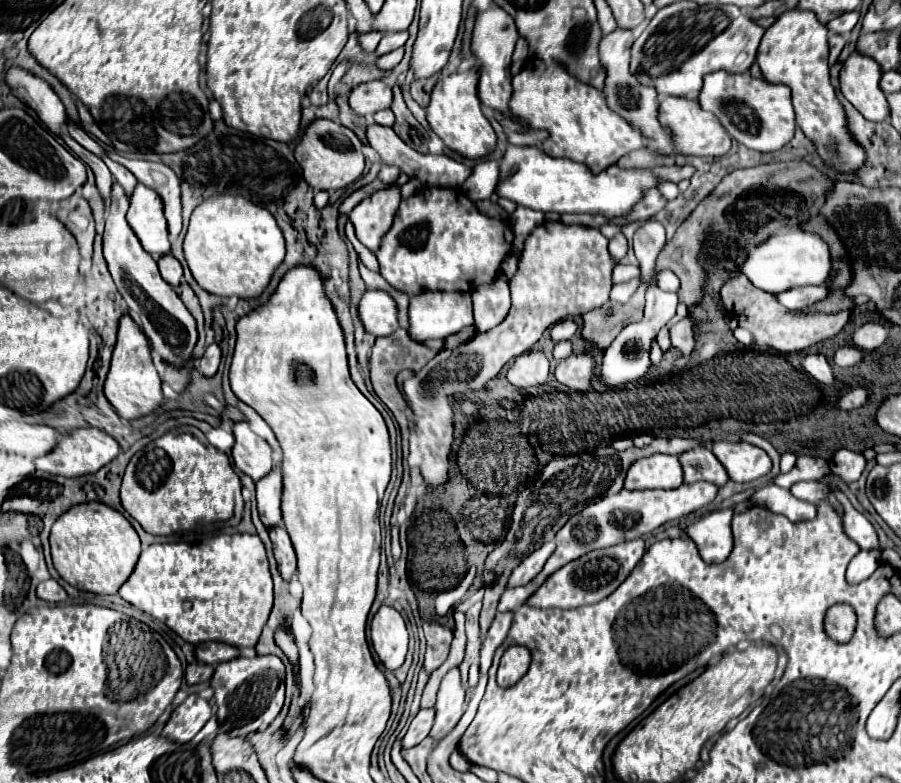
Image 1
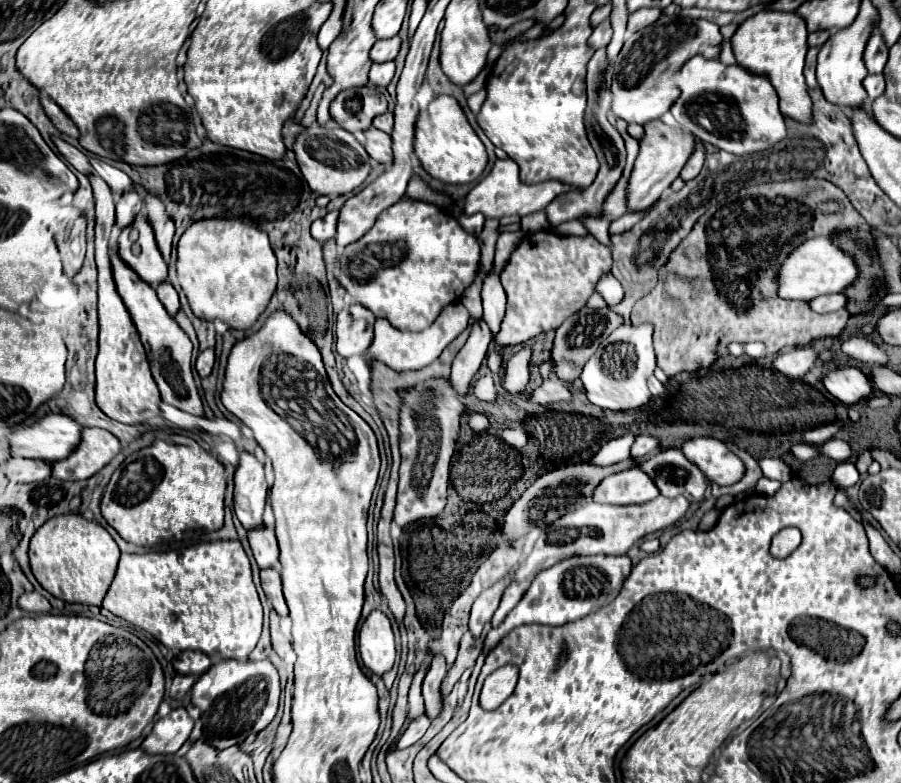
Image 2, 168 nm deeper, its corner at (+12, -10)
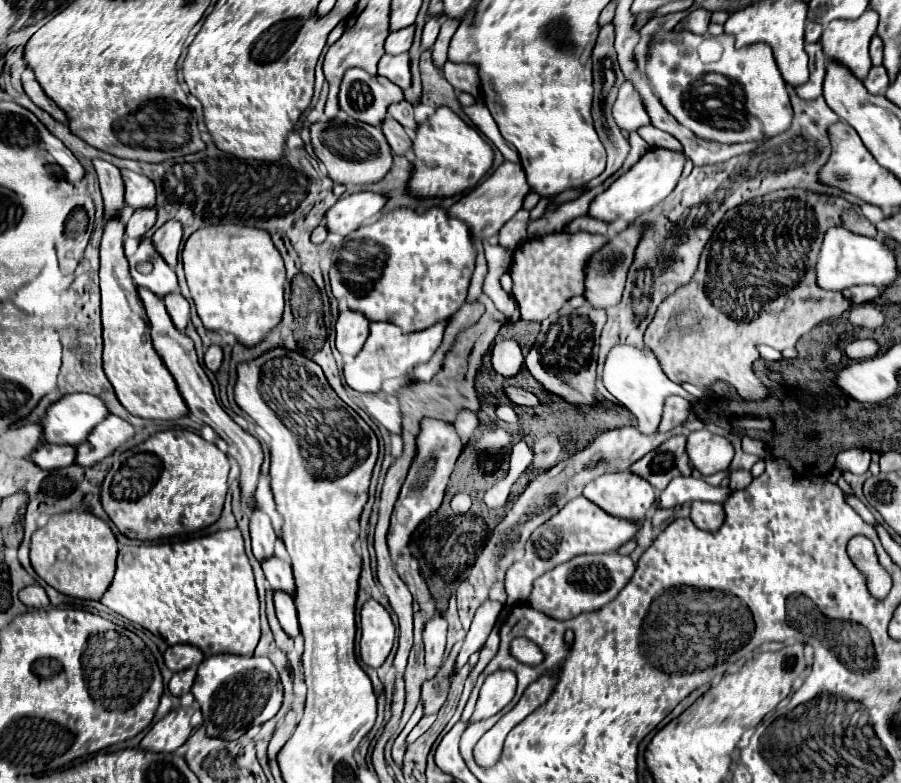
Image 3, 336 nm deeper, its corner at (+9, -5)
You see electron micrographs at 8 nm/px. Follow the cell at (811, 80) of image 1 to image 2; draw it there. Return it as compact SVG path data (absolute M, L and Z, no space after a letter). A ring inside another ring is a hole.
M761 11L739 25L731 39L731 47L737 63L753 75L765 75L779 95L779 109L785 117L799 123L811 125L813 103L803 77L803 65L807 55L807 27L805 21L795 13L781 11Z

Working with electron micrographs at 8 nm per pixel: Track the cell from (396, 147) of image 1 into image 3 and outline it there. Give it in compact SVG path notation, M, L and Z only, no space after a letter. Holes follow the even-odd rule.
M388 116L382 122L382 132L386 132L386 140L390 140L390 146L396 154L406 154L408 146L412 146L410 136L406 134L406 128L402 124L398 124L392 116Z

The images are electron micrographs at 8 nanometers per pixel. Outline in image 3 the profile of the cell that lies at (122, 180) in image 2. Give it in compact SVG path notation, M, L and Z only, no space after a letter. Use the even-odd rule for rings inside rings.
M122 170L122 178L126 180L126 204L132 210L152 208L156 204L156 188L150 178L130 170Z

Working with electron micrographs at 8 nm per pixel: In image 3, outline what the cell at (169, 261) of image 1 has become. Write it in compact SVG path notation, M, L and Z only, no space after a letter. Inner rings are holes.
M174 294L174 296L166 296L164 300L166 304L166 310L174 322L174 326L184 332L188 320L190 320L190 306L188 306L188 300L182 296L182 294Z

